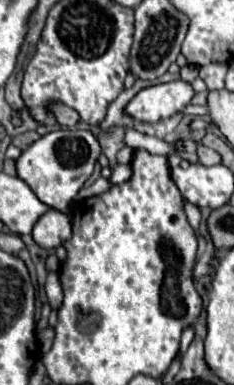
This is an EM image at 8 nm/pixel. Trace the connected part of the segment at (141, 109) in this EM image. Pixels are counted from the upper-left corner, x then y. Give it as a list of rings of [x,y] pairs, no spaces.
[[[177,79],[171,83],[147,87],[139,91],[127,105],[127,113],[139,121],[157,123],[159,119],[169,119],[181,113],[193,99],[195,91],[191,83]]]

